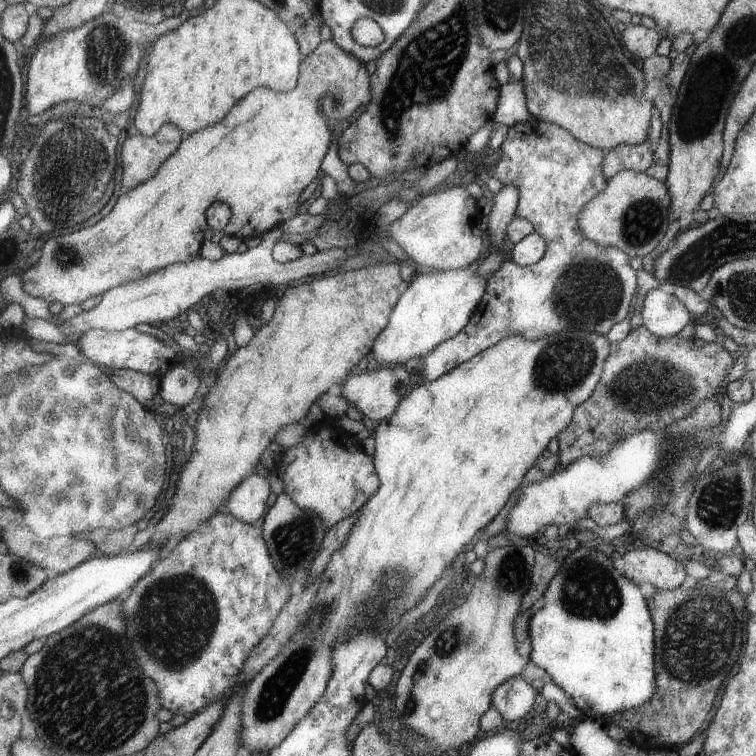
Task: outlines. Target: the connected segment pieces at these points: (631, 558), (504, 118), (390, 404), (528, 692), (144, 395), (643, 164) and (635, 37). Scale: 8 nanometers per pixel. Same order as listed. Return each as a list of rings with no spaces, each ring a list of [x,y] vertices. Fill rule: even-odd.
[[[649,547],[626,551],[621,560],[623,576],[636,584],[647,582],[656,590],[661,590],[689,582],[682,562]]]
[[[509,79],[500,89],[498,108],[495,109],[492,122],[496,126],[505,124],[509,128],[515,123],[533,118],[526,106],[526,100],[523,81]]]
[[[393,364],[391,366],[377,366],[371,372],[364,371],[362,374],[351,372],[346,378],[346,382],[340,386],[341,396],[349,400],[351,404],[361,412],[361,414],[371,418],[371,420],[384,420],[395,414],[402,398],[410,392],[411,380],[409,380],[410,367]]]
[[[519,677],[508,678],[491,693],[490,706],[502,716],[503,726],[517,722],[530,708],[540,702],[537,692]]]
[[[113,369],[109,377],[119,390],[134,395],[138,402],[150,411],[153,394],[159,386],[159,380],[155,376],[131,369]]]
[[[649,140],[635,146],[619,145],[604,154],[603,174],[610,179],[620,170],[629,169],[639,173],[649,168],[652,152]]]
[[[631,23],[621,31],[624,48],[637,58],[638,63],[655,53],[655,47],[662,37],[663,34],[657,27],[649,29],[643,25],[632,25]]]

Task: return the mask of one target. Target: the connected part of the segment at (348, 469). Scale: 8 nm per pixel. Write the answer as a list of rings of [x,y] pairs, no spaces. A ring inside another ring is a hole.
[[[321,428],[314,433],[307,431],[304,440],[295,448],[283,451],[279,461],[279,470],[281,470],[284,486],[283,492],[288,494],[300,509],[314,510],[316,515],[322,518],[327,528],[361,509],[379,486],[378,473],[371,466],[371,458],[365,452],[361,452],[353,442],[349,442],[347,436],[335,436],[331,428]]]

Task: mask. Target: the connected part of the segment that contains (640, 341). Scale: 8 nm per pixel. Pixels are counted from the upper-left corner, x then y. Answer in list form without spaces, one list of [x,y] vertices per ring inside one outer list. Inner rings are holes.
[[[643,325],[631,329],[625,338],[610,345],[610,354],[603,361],[601,377],[585,402],[574,410],[570,424],[557,437],[558,451],[555,468],[566,467],[579,457],[599,460],[616,442],[635,430],[659,430],[677,418],[687,416],[707,396],[715,394],[733,366],[733,356],[714,341],[705,342],[695,336],[679,339],[676,336],[660,338]]]

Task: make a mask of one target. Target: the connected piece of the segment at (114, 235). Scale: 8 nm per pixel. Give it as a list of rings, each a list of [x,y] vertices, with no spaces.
[[[329,39],[319,43],[315,50],[312,50],[307,56],[302,59],[301,68],[298,70],[297,84],[293,90],[289,92],[281,93],[280,91],[267,90],[267,88],[259,88],[259,90],[251,90],[251,94],[247,94],[247,98],[243,98],[243,102],[239,102],[239,106],[235,106],[235,110],[231,110],[231,114],[227,114],[227,118],[223,118],[223,122],[219,122],[219,126],[209,126],[207,130],[201,130],[201,132],[195,132],[195,134],[189,134],[183,136],[181,144],[165,161],[162,162],[159,170],[159,174],[155,174],[155,178],[151,178],[151,182],[143,181],[143,186],[137,186],[137,190],[129,190],[125,194],[121,194],[115,202],[115,206],[111,208],[111,212],[99,220],[97,224],[93,224],[87,232],[87,228],[83,230],[75,230],[75,234],[69,234],[69,236],[56,236],[55,238],[49,238],[45,242],[45,246],[40,248],[39,255],[29,268],[26,268],[20,275],[22,281],[22,289],[25,294],[29,296],[35,296],[35,298],[43,298],[48,302],[59,302],[62,305],[79,304],[91,296],[96,294],[103,294],[106,290],[113,289],[117,285],[122,285],[143,277],[146,277],[149,273],[155,269],[162,269],[167,265],[173,263],[187,262],[193,259],[195,252],[199,250],[199,244],[201,244],[201,235],[203,235],[203,212],[209,208],[209,204],[213,204],[215,200],[219,202],[225,202],[229,206],[230,217],[227,224],[222,228],[225,234],[229,234],[229,238],[254,238],[258,241],[259,237],[272,227],[278,226],[281,222],[287,220],[293,210],[295,210],[295,198],[297,198],[297,192],[301,188],[305,188],[313,178],[315,174],[319,172],[319,162],[323,158],[323,154],[327,152],[329,148],[329,128],[327,128],[327,120],[335,120],[335,123],[340,122],[342,125],[349,121],[351,112],[359,106],[359,104],[365,104],[370,100],[370,76],[367,74],[365,67],[359,59],[343,49],[340,49],[333,40]]]

